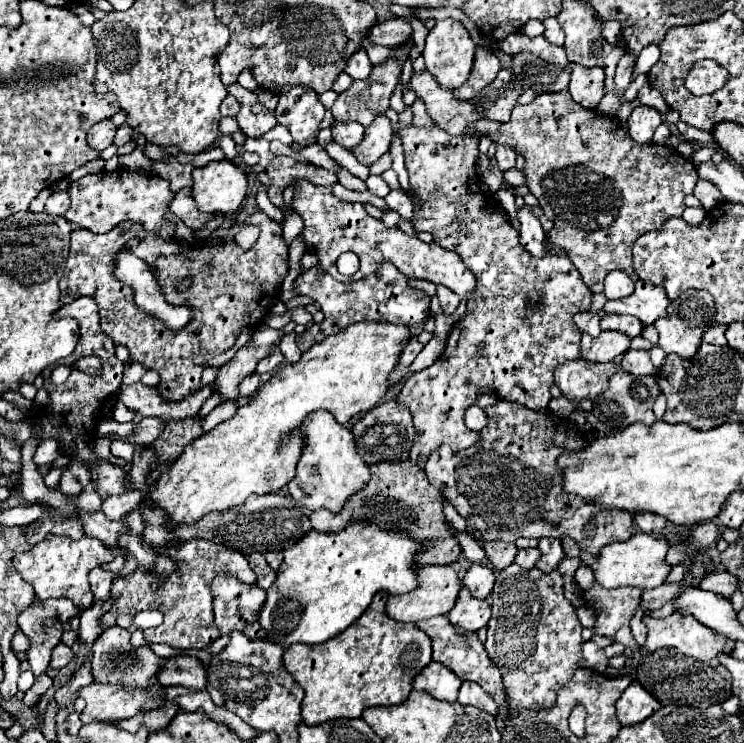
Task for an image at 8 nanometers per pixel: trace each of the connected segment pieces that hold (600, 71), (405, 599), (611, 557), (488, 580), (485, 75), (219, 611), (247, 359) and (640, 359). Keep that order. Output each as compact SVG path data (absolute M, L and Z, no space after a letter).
M574 66L570 74L570 86L568 92L574 102L578 102L584 108L594 108L604 92L604 68L594 66L594 68L584 68L584 66Z
M426 564L426 566L418 566L414 572L416 572L416 578L418 578L418 588L408 592L408 594L398 594L398 596L388 598L386 614L394 620L414 622L414 624L420 622L420 620L432 618L432 616L448 614L450 608L456 602L460 586L462 586L456 570L452 566L430 566L430 564Z
M638 532L626 542L614 542L610 546L602 548L592 570L594 570L596 580L604 588L622 588L622 586L636 586L640 590L658 588L666 582L666 578L672 570L672 566L666 562L668 548L670 548L668 540L646 536L644 532Z
M472 564L462 578L462 584L470 590L474 598L486 598L494 586L494 572L486 564Z
M478 46L476 48L476 56L474 56L474 68L470 72L470 78L460 88L452 90L454 96L458 100L470 100L470 98L474 98L484 86L488 86L496 78L498 70L500 70L498 58L488 48Z
M216 574L212 582L214 618L222 636L232 630L242 630L250 638L266 638L256 622L258 608L266 600L266 592L256 584L244 584L232 574Z
M260 328L252 334L250 342L244 344L236 354L234 358L224 364L214 380L214 390L222 392L228 400L234 400L238 398L238 382L252 374L256 364L270 356L270 350L276 348L280 344L280 332L278 330L272 330L272 328Z
M628 350L622 360L622 368L634 376L654 376L656 374L656 366L650 362L650 356L646 350Z

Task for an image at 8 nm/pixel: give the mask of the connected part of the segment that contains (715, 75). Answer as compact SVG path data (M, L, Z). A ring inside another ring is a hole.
M696 60L686 76L684 86L694 94L714 94L718 92L728 80L728 70L718 64L716 60Z

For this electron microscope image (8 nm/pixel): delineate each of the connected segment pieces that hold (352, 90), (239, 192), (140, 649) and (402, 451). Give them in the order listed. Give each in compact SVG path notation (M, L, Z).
M412 40L408 42L408 44L404 44L398 52L396 52L396 58L388 58L384 64L378 64L378 66L374 66L372 68L372 74L366 78L366 80L356 80L346 92L342 92L340 96L338 96L338 100L334 102L334 106L330 108L332 110L332 116L336 118L336 120L340 120L340 122L348 122L348 120L354 120L354 122L360 122L362 126L368 126L368 124L372 124L372 120L376 118L376 116L380 116L380 114L384 114L384 110L388 108L388 102L390 102L390 96L392 96L392 90L394 90L394 86L398 84L398 76L400 76L400 72L402 72L402 64L404 64L404 60L406 60L406 56L408 56L408 50L410 50L410 44L412 44Z
M230 160L194 168L192 180L192 198L200 212L232 214L246 198L246 172Z
M110 626L106 628L92 644L92 676L94 682L100 684L116 684L116 686L130 686L130 688L140 688L146 690L156 678L158 670L164 664L164 658L156 656L148 644L142 646L132 646L128 630L120 626Z
M394 400L382 402L374 410L366 412L354 426L352 426L354 442L358 448L358 454L364 458L364 462L378 464L378 462L404 462L408 460L408 452L412 448L414 440L414 426L412 416L406 408L398 406Z

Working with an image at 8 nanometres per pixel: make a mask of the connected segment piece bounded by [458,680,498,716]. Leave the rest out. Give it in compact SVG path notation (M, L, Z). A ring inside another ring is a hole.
M468 680L462 682L462 688L460 688L460 692L458 692L458 702L460 702L460 704L478 706L478 708L490 712L492 716L496 716L496 710L498 710L498 708L496 708L496 702L490 698L490 694L486 694L480 684L468 682Z

